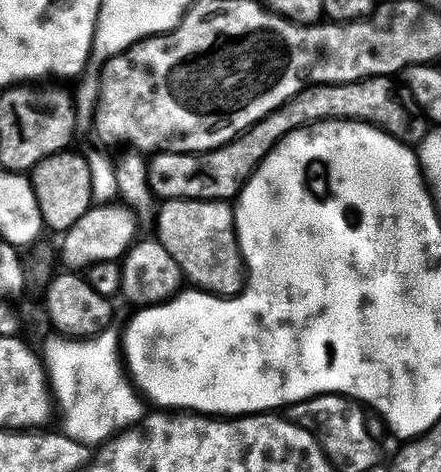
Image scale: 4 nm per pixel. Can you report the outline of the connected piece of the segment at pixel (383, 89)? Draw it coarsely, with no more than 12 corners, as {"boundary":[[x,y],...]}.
{"boundary":[[391,78],[305,89],[217,151],[161,151],[157,200],[232,201],[290,133],[416,127]]}

